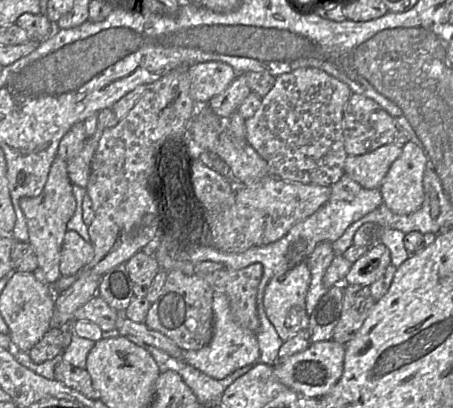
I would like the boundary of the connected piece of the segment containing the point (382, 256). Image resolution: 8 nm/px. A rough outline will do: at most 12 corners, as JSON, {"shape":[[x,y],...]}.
{"shape":[[381,242],[352,263],[343,282],[369,286],[391,263]]}

